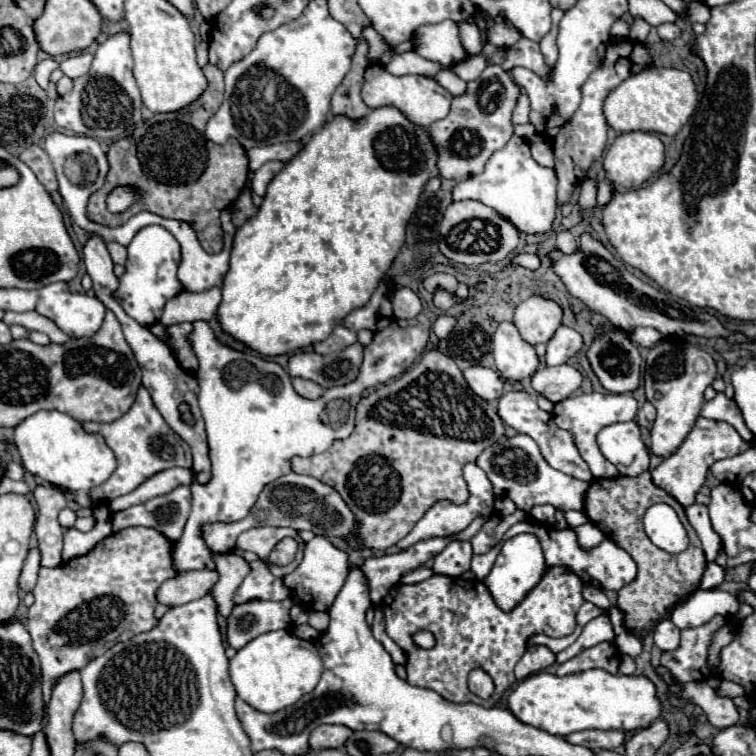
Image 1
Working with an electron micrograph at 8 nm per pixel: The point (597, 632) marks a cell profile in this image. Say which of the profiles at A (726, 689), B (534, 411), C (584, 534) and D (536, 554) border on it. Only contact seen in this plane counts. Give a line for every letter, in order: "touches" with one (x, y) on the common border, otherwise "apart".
A: apart
B: apart
C: apart
D: apart

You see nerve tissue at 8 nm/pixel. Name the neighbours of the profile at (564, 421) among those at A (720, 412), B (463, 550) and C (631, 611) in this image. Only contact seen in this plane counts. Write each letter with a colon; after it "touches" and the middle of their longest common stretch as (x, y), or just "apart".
A: apart
B: apart
C: touches (605, 477)

